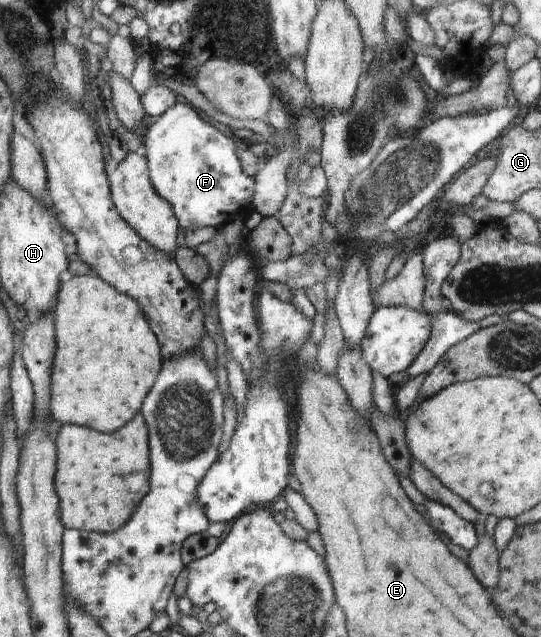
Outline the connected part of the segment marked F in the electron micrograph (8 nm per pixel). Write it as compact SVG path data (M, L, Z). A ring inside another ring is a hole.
M178 99L156 122L148 126L144 132L142 152L148 159L149 174L158 194L173 207L177 221L184 231L197 228L222 228L236 214L250 206L250 198L254 194L255 180L240 168L238 158L234 154L234 142L218 132L210 122L202 120L200 114L183 99Z

